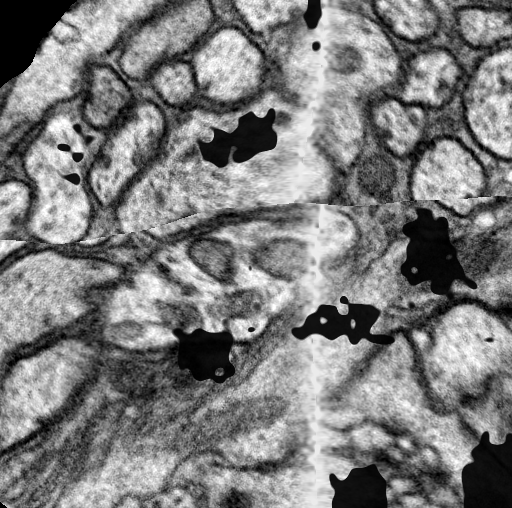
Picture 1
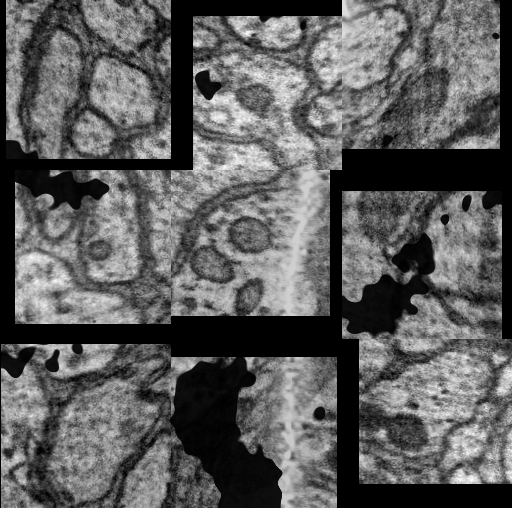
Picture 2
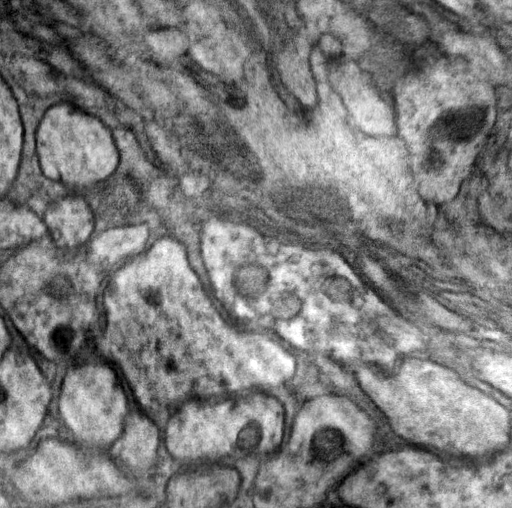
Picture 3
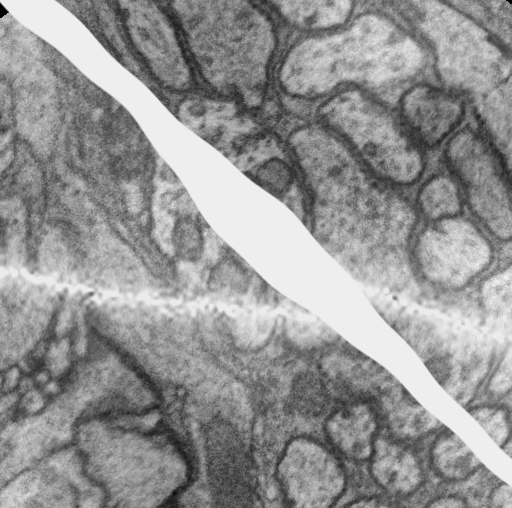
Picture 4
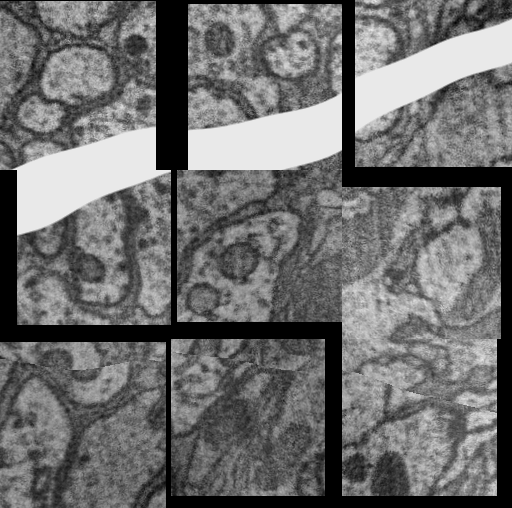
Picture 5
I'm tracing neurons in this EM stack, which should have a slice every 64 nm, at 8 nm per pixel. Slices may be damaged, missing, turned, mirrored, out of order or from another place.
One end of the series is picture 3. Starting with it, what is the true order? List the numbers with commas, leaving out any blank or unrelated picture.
3, 5, 2, 1, 4

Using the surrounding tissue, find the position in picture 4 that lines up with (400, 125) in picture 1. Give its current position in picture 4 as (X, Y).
(354, 429)

